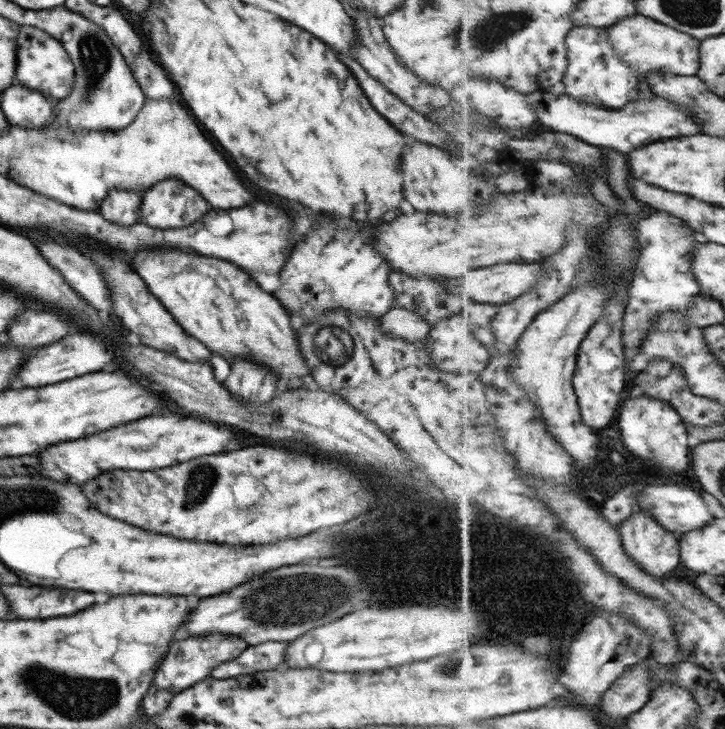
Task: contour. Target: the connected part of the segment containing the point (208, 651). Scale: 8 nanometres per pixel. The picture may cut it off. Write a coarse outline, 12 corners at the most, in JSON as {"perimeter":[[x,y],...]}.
{"perimeter":[[218,632],[171,641],[153,673],[173,694],[239,656],[244,640]]}

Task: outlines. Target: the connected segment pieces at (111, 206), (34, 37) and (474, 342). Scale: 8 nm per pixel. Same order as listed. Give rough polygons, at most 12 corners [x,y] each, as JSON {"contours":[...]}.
{"contours":[[[110,190],[97,212],[119,226],[135,224],[142,192]],[[21,26],[14,84],[53,99],[71,90],[74,68],[45,32]],[[442,317],[426,334],[437,370],[481,372],[492,351],[472,320]]]}

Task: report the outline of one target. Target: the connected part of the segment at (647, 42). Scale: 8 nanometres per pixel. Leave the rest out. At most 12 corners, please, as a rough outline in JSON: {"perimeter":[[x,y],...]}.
{"perimeter":[[639,13],[606,29],[642,79],[700,71],[702,41]]}

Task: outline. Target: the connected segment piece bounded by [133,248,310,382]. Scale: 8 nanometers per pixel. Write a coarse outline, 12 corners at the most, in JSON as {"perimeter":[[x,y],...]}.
{"perimeter":[[144,248],[133,268],[213,354],[301,382],[277,298],[229,262]]}

